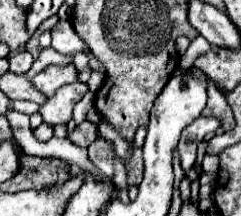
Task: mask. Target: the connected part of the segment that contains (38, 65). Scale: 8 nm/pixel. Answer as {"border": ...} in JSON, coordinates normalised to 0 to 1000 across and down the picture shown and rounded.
{"border":[[[216,218],[187,222],[170,236],[158,269],[137,287],[133,310],[116,333],[104,338],[104,352],[116,366],[129,366],[162,333],[178,329],[207,296],[237,296],[270,306],[299,287],[295,259],[270,259],[228,236]]]}

